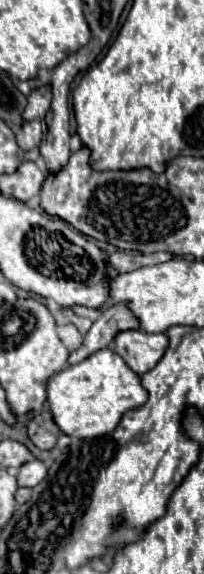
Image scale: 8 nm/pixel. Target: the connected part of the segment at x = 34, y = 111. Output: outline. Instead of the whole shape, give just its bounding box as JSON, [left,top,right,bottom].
[23,85,51,123]

